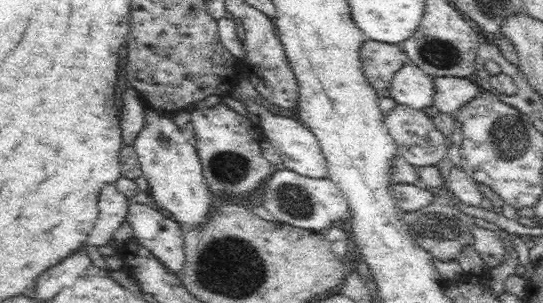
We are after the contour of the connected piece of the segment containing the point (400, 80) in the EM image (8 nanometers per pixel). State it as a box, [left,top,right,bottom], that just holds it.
[390,63,436,110]

